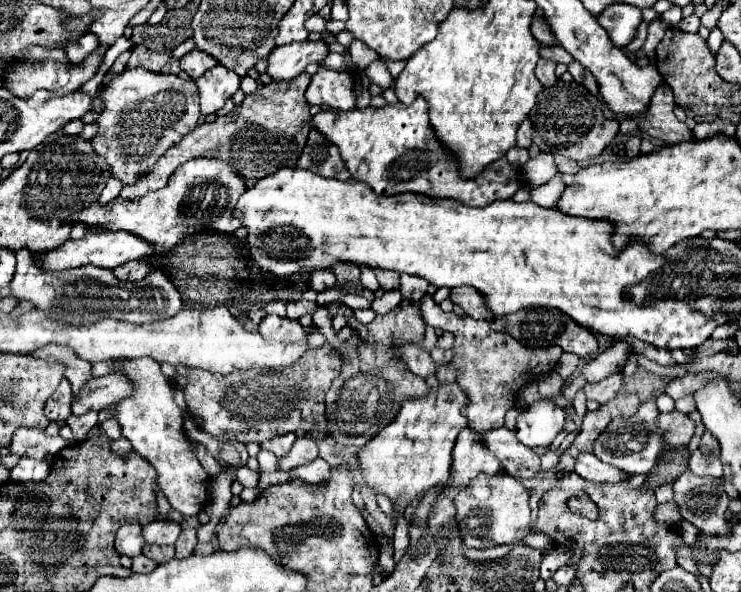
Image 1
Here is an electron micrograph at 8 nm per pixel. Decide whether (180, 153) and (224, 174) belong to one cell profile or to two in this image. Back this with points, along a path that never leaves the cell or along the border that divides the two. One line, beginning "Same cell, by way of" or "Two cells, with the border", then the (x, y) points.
Two cells, with the border (161, 188), (167, 186), (171, 176), (183, 164), (200, 157), (227, 161), (235, 168), (239, 176), (244, 177), (246, 187), (248, 187)

